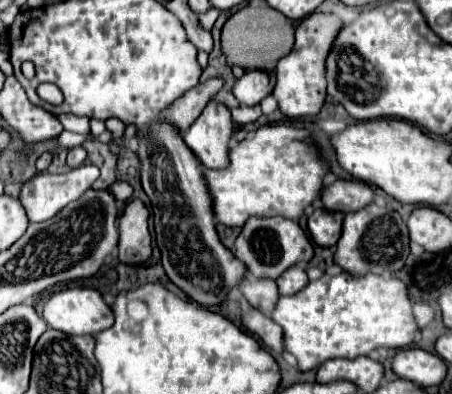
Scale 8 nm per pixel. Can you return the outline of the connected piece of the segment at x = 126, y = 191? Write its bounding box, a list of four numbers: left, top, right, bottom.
[110,183,132,201]

